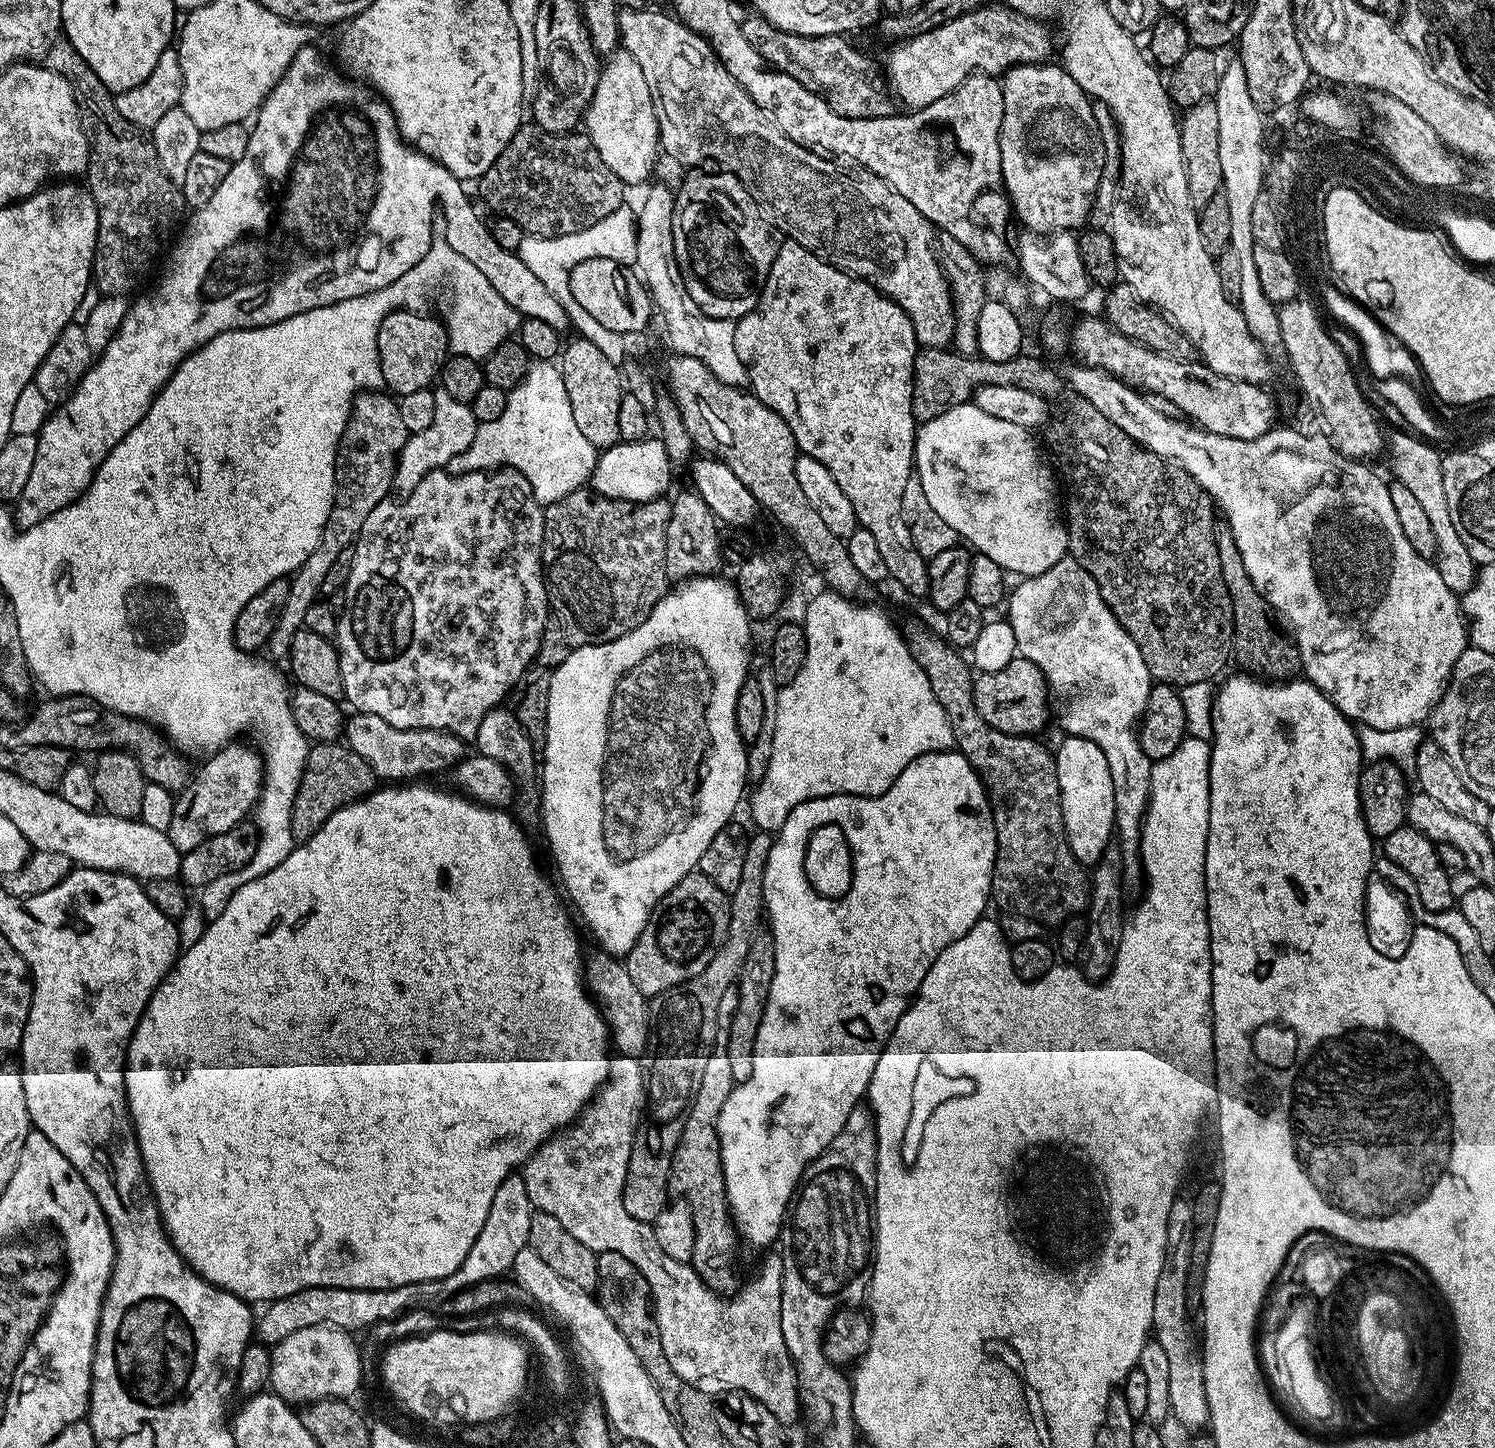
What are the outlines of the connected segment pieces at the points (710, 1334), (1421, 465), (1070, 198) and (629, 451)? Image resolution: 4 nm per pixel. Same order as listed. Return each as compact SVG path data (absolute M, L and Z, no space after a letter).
M772 1250L768 1254L764 1265L760 1268L760 1277L750 1281L744 1289L741 1287L727 1298L707 1288L702 1278L698 1278L691 1263L678 1262L669 1255L666 1255L666 1270L650 1267L640 1269L640 1273L648 1284L650 1300L658 1300L658 1318L660 1318L664 1348L676 1371L680 1372L681 1376L687 1377L687 1380L695 1381L700 1388L748 1388L749 1392L756 1393L762 1406L766 1406L766 1410L770 1410L774 1418L778 1418L785 1426L791 1426L802 1416L800 1390L796 1387L796 1370L788 1357L780 1325L782 1262L779 1251Z
M1407 431L1396 432L1387 437L1386 456L1392 459L1392 476L1409 488L1414 499L1422 506L1422 511L1430 521L1430 530L1434 530L1436 543L1436 559L1434 561L1438 574L1442 574L1442 582L1446 582L1449 590L1457 594L1469 592L1478 575L1478 565L1472 559L1470 550L1466 550L1466 542L1458 538L1458 530L1454 523L1454 513L1450 510L1450 502L1446 502L1446 486L1442 478L1442 456L1436 453L1428 440Z
M1052 62L1039 64L1018 64L1015 68L1008 69L1003 73L1002 83L1004 86L1004 113L1002 114L1002 126L1000 127L1000 175L1006 195L1010 201L1011 211L1025 224L1027 231L1032 234L1048 234L1053 230L1076 230L1083 220L1089 219L1092 206L1096 202L1096 191L1100 185L1100 172L1104 169L1104 158L1102 155L1102 145L1096 130L1096 120L1092 116L1093 101L1070 78L1070 74L1062 66L1056 68Z
M659 438L630 440L605 448L597 455L590 488L597 496L641 504L647 500L659 500L665 495L664 491L672 480L672 471L672 459L666 454Z

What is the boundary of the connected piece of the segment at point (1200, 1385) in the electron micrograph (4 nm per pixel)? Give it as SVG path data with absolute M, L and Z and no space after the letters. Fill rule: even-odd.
M1178 1198L1170 1206L1168 1225L1168 1253L1158 1278L1158 1290L1154 1290L1154 1318L1152 1336L1156 1339L1169 1361L1170 1404L1173 1419L1190 1432L1199 1431L1209 1423L1209 1404L1205 1392L1205 1374L1203 1355L1197 1341L1190 1339L1192 1328L1188 1325L1188 1263L1192 1253L1192 1206L1187 1199Z

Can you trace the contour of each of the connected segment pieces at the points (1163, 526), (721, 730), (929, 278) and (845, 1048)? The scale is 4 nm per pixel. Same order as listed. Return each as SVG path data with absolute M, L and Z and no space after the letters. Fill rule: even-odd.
M1079 403L1076 404L1070 405L1057 420L1055 417L1046 428L1049 448L1047 448L1047 451L1050 456L1050 451L1052 451L1053 457L1051 456L1051 459L1054 464L1054 459L1056 459L1057 465L1055 464L1055 467L1058 472L1058 467L1060 467L1061 473L1059 472L1059 475L1062 477L1063 487L1064 484L1068 487L1068 496L1072 499L1072 509L1066 512L1068 551L1071 559L1077 560L1092 575L1094 582L1098 582L1098 590L1102 594L1106 606L1112 611L1116 621L1124 627L1126 634L1130 634L1130 638L1134 638L1138 650L1142 650L1142 658L1150 670L1153 681L1173 686L1200 684L1203 680L1208 680L1211 676L1218 675L1227 666L1228 660L1230 664L1232 636L1234 635L1232 603L1230 602L1230 594L1226 590L1226 582L1222 582L1220 577L1218 554L1216 553L1216 543L1214 542L1214 534L1218 530L1218 524L1216 524L1217 513L1215 511L1212 511L1212 513L1208 510L1203 512L1202 510L1202 506L1206 505L1207 502L1209 504L1210 497L1204 489L1198 486L1198 482L1194 478L1190 478L1190 474L1186 474L1184 468L1179 468L1172 461L1164 460L1158 454L1151 452L1149 448L1134 442L1134 438L1130 438L1130 434L1122 434L1122 430L1118 430L1118 426L1114 426L1114 422L1100 420L1098 410L1081 406ZM1087 420L1092 420L1088 424L1089 429L1080 429L1080 424L1086 423Z
M702 576L679 585L680 592L669 591L654 606L652 613L630 634L605 644L587 644L572 648L569 656L553 670L548 681L548 725L542 749L542 780L544 788L540 792L542 809L542 829L548 839L548 848L556 859L560 871L559 883L564 883L563 891L568 891L567 899L572 899L571 907L580 911L582 919L588 923L590 931L596 935L599 947L608 955L623 957L627 949L640 940L640 933L649 927L654 909L662 897L682 878L686 878L699 865L706 846L714 842L714 834L722 830L733 819L736 807L744 796L748 784L748 750L746 741L740 737L736 725L736 703L742 686L750 678L748 672L748 651L752 648L752 627L744 603L735 583L720 580L716 576Z
M629 8L619 9L618 19L620 21L620 39L619 43L622 48L633 56L635 62L638 62L639 68L643 71L643 77L650 88L650 94L653 98L653 106L656 108L656 121L660 127L660 148L668 156L673 156L680 164L692 164L688 166L700 166L703 160L713 160L713 165L719 166L725 172L731 172L737 176L741 184L752 193L752 197L756 199L761 209L766 210L766 216L769 221L777 229L781 228L785 232L787 239L794 244L800 244L808 252L813 252L818 259L831 266L837 268L840 272L847 272L848 275L856 277L858 280L865 280L867 284L877 288L883 296L889 296L898 306L902 306L902 310L910 318L910 322L916 331L917 345L926 348L948 348L952 344L952 335L956 332L956 310L952 307L952 289L948 283L947 276L944 275L944 269L941 261L936 261L936 252L932 249L932 232L934 233L933 224L923 216L918 210L918 206L914 206L914 202L910 202L910 198L902 198L902 194L898 194L898 190L894 190L885 180L878 178L872 172L863 170L857 171L857 176L847 176L842 169L839 168L837 161L832 158L825 158L814 154L810 150L806 150L802 146L798 146L798 142L790 139L784 131L779 128L768 111L758 106L750 94L746 92L738 84L734 77L725 70L723 65L718 61L716 53L712 49L712 45L704 38L703 35L694 34L681 24L675 15L664 12L648 12L649 10L641 10L635 12Z
M949 750L946 752L931 752L925 756L919 756L914 762L910 762L910 766L906 766L906 770L902 770L902 774L898 774L898 778L894 782L894 786L890 786L890 790L886 790L886 794L881 796L823 796L822 798L814 798L802 802L788 815L786 822L781 826L779 832L775 833L772 849L770 850L770 858L766 862L766 870L764 871L764 907L766 909L767 919L772 919L772 929L770 935L772 937L772 945L774 946L774 982L770 982L770 998L766 1002L766 1014L762 1014L762 1026L758 1026L758 1038L754 1042L754 1074L750 1074L750 1078L745 1084L736 1084L730 1098L726 1098L726 1106L722 1106L722 1114L718 1118L718 1138L720 1139L721 1148L721 1164L724 1171L726 1194L728 1195L728 1211L732 1214L733 1225L741 1237L744 1236L756 1248L767 1249L769 1246L777 1243L781 1228L784 1227L784 1218L789 1211L792 1203L792 1197L796 1195L796 1185L800 1183L800 1178L808 1165L813 1164L824 1151L834 1142L834 1138L838 1138L838 1134L846 1126L846 1118L850 1118L850 1114L865 1099L868 1091L868 1083L872 1081L874 1074L874 1066L878 1066L878 1058L883 1054L884 1048L888 1044L889 1038L892 1037L894 1026L898 1026L898 1022L902 1018L902 1014L907 1010L909 1004L916 998L916 991L922 986L922 978L926 978L926 974L930 970L930 966L934 966L934 958L938 958L938 954L942 954L942 950L946 950L946 946L950 946L950 942L958 942L958 938L962 938L962 934L966 934L966 930L970 930L970 926L974 926L985 915L984 907L990 904L992 894L992 868L996 865L996 827L992 821L992 804L990 797L984 787L984 783L980 781L980 774L975 768L970 766L970 762L958 750ZM832 828L837 828L844 835L844 840L848 843L848 848L852 851L852 881L848 884L848 889L844 892L841 900L831 900L828 896L823 896L814 885L819 880L824 880L824 884L828 888L836 888L840 884L840 872L836 869L836 864L832 861Z

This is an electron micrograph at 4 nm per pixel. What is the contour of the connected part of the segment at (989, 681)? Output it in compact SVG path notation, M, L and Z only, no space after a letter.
M1023 658L1010 661L997 672L980 672L971 681L972 705L977 714L994 730L1011 736L1031 737L1032 732L1040 732L1048 720L1048 700L1050 689L1042 670L1034 662Z

